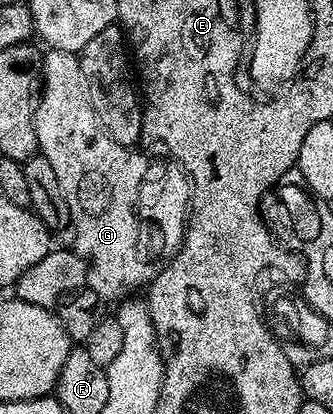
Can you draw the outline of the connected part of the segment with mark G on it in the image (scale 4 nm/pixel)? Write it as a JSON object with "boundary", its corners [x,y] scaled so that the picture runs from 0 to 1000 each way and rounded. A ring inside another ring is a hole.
{"boundary":[[[150,118],[129,135],[126,174],[120,179],[120,232],[111,237],[102,256],[102,304],[108,307],[108,336],[114,338],[114,370],[132,384],[144,384],[144,394],[156,394],[156,403],[168,413],[168,435],[180,440],[180,461],[192,461],[192,481],[204,481],[210,541],[216,546],[216,565],[222,563],[222,589],[216,592],[237,618],[258,630],[261,691],[309,729],[345,727],[345,732],[354,732],[393,713],[411,710],[402,708],[411,698],[435,700],[450,681],[459,679],[465,664],[532,616],[535,599],[547,594],[547,580],[559,572],[577,440],[559,425],[559,415],[547,411],[547,401],[535,391],[508,384],[474,384],[474,391],[453,403],[450,418],[441,418],[444,389],[438,382],[423,379],[414,370],[402,370],[414,365],[405,365],[399,357],[348,345],[348,336],[336,336],[336,326],[324,326],[324,316],[312,316],[300,287],[288,287],[288,268],[276,268],[276,239],[264,229],[264,200],[252,200],[252,171],[240,162],[234,140],[237,130],[231,128],[207,128],[177,118]]]}

